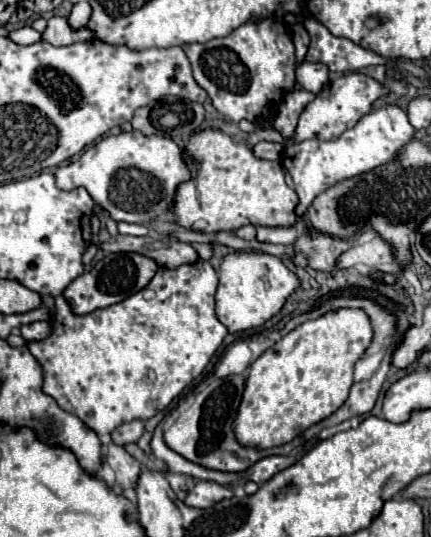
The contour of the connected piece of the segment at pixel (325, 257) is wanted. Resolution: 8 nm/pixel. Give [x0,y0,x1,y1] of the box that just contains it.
[295,234,351,270]

